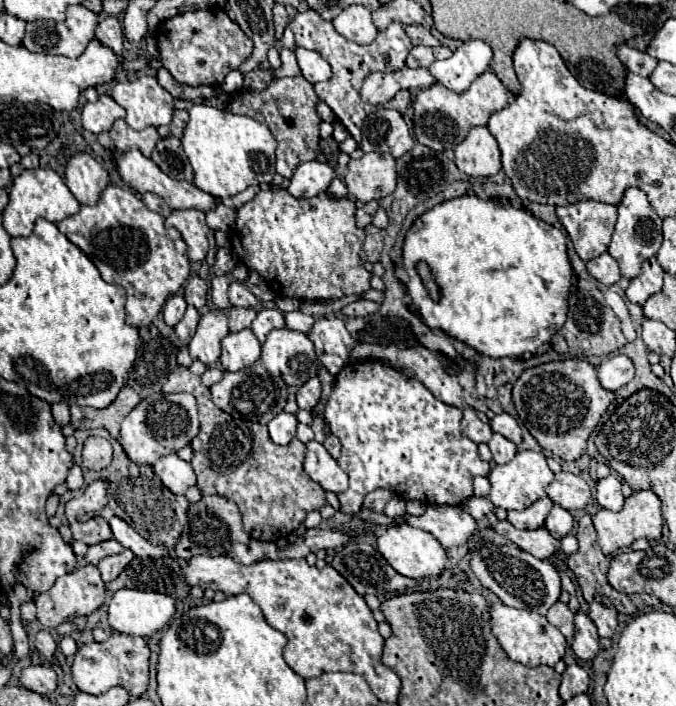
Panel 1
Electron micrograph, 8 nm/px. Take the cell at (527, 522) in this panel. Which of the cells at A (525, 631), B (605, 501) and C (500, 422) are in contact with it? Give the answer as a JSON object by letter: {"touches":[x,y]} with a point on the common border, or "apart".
{"A":"apart","B":"apart","C":"apart"}

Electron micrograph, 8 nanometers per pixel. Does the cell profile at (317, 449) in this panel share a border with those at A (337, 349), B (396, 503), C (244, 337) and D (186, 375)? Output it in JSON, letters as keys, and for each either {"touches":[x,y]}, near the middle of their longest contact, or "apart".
{"A":"apart","B":"apart","C":"apart","D":{"touches":[308,474]}}

